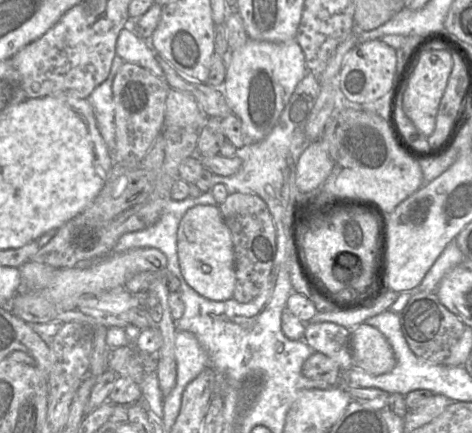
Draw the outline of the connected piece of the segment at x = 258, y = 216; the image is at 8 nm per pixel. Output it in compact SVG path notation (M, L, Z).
M232 193L217 205L232 235L236 274L233 299L248 303L260 294L273 267L277 252L273 218L266 203L255 194Z

